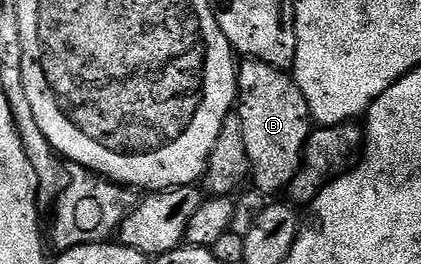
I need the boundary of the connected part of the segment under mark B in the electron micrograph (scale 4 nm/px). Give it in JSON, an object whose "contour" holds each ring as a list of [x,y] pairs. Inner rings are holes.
{"contour":[[[245,58],[237,70],[237,104],[252,183],[257,183],[261,192],[284,193],[301,169],[305,144],[309,140],[311,117],[307,98],[303,98],[288,71],[262,60]]]}

